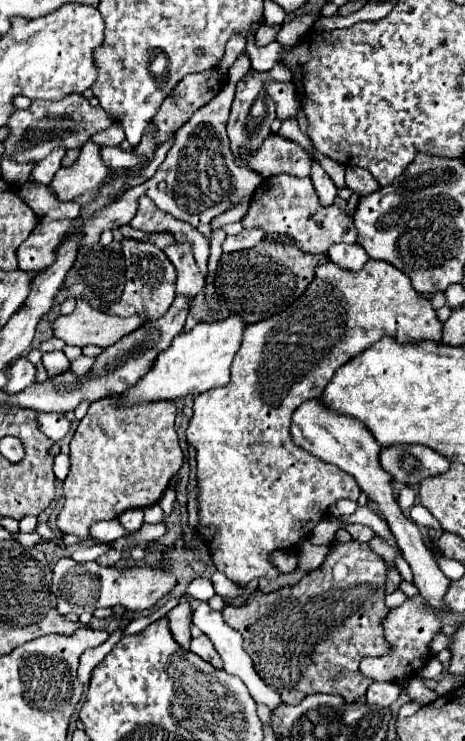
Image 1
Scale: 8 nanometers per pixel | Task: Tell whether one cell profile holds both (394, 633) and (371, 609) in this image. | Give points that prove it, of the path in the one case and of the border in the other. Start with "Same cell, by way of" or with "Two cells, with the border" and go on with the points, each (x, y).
Two cells, with the border (363, 658), (382, 656), (390, 651), (390, 646), (385, 640), (384, 628), (382, 627), (386, 617), (389, 615), (390, 609)

